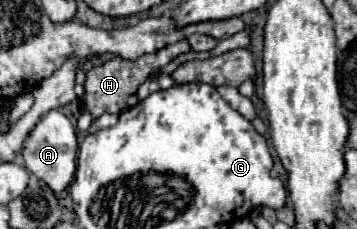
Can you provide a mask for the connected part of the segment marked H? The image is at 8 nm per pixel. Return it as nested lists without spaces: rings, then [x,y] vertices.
[[[186,39],[174,43],[174,45],[166,45],[154,53],[142,55],[134,61],[122,59],[122,57],[112,57],[106,63],[98,63],[94,65],[90,71],[86,71],[86,95],[80,99],[82,107],[86,111],[90,111],[94,117],[100,117],[102,113],[120,113],[122,107],[126,107],[126,99],[130,95],[136,93],[136,89],[150,77],[150,73],[154,73],[156,69],[162,69],[164,65],[168,65],[172,59],[176,59],[182,53],[190,51],[190,43]]]

